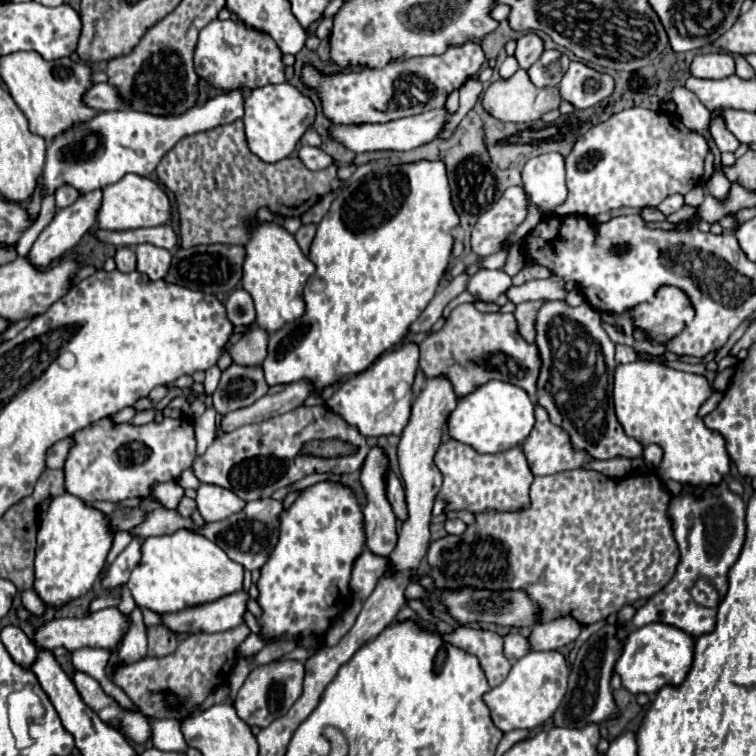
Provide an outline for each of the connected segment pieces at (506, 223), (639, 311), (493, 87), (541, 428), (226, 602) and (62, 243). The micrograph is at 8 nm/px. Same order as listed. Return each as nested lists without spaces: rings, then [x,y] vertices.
[[[508,187],[498,203],[476,221],[470,239],[472,251],[480,257],[498,253],[508,235],[512,235],[528,217],[528,205],[530,197],[524,187]]]
[[[670,285],[658,289],[654,305],[638,305],[634,311],[624,315],[602,315],[606,323],[622,327],[624,335],[632,335],[632,331],[640,327],[656,341],[666,341],[678,335],[692,317],[694,309],[690,307],[686,295],[678,287]]]
[[[518,69],[512,77],[508,79],[498,79],[490,83],[490,87],[482,95],[482,107],[496,119],[500,121],[512,121],[512,123],[528,123],[540,119],[546,111],[558,109],[562,97],[558,93],[558,87],[544,87],[538,89],[530,79],[524,69]]]
[[[534,403],[534,415],[534,429],[522,443],[534,475],[552,475],[568,469],[578,469],[584,463],[594,461],[588,459],[584,451],[572,451],[572,443],[568,443],[568,431],[556,427],[548,419],[544,407],[540,407],[538,403]]]
[[[236,591],[232,595],[224,595],[224,599],[216,599],[212,603],[202,603],[200,607],[184,607],[184,611],[176,611],[172,615],[160,615],[162,625],[172,633],[220,633],[234,629],[244,623],[248,593]]]
[[[90,191],[90,193],[84,193],[78,197],[78,201],[66,209],[58,209],[54,219],[50,221],[50,225],[40,233],[40,237],[36,239],[36,243],[32,245],[30,249],[30,261],[38,267],[38,269],[44,269],[48,267],[52,261],[60,259],[66,251],[70,251],[80,239],[84,233],[88,233],[88,229],[94,225],[96,221],[96,211],[100,207],[100,201],[102,201],[102,191]]]

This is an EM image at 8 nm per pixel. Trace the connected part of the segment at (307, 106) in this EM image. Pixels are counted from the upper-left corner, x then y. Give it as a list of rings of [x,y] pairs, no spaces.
[[[290,83],[258,87],[258,89],[250,91],[244,101],[242,121],[246,125],[248,147],[262,161],[276,163],[276,161],[288,157],[296,149],[300,137],[312,127],[314,117],[316,117],[316,107],[310,101],[310,97],[302,95]]]

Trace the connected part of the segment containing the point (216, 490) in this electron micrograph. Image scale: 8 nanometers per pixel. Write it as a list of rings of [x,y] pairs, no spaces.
[[[202,485],[196,493],[198,511],[208,523],[228,519],[228,515],[242,511],[246,505],[246,501],[242,501],[236,493],[218,485]]]

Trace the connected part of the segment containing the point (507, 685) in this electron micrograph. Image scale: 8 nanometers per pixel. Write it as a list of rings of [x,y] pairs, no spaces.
[[[530,651],[512,665],[508,677],[498,687],[492,687],[484,695],[484,703],[490,709],[494,725],[502,733],[514,729],[536,729],[558,709],[566,693],[566,685],[568,663],[560,651]]]

